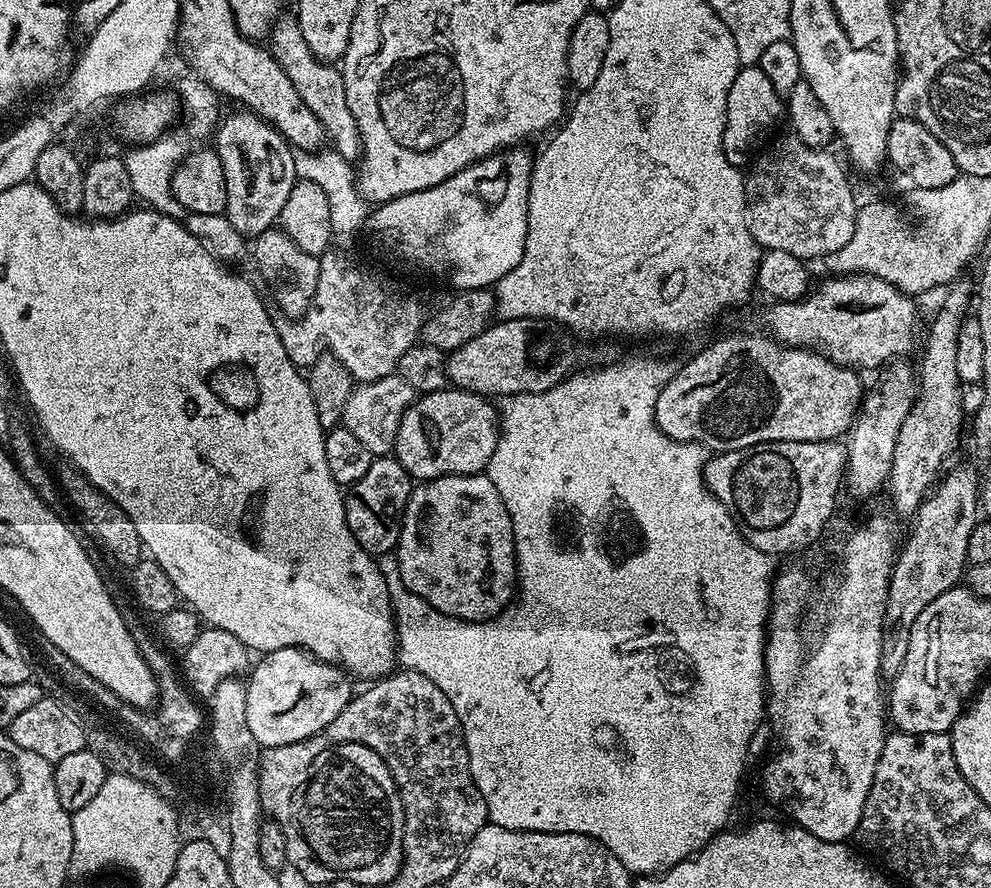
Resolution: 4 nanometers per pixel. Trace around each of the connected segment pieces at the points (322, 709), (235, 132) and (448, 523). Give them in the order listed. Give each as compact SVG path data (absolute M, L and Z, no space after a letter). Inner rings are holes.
M302 648L265 652L257 660L260 661L257 664L255 661L246 680L246 722L261 749L321 735L353 698L354 680L349 673L335 664L316 659Z
M247 110L232 112L216 128L216 144L214 151L222 162L224 181L226 182L227 216L234 222L234 230L238 230L245 238L255 238L279 221L282 206L286 206L286 198L290 198L290 190L297 182L293 149L287 140L276 129L271 128L265 120Z
M487 474L443 476L417 483L406 502L394 559L400 570L400 581L411 592L430 602L434 610L460 620L492 620L513 603L518 592L516 543L510 514Z

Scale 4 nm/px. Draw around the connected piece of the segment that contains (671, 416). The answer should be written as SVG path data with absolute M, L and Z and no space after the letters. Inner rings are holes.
M736 332L733 336L724 336L713 344L708 344L693 360L685 362L681 368L673 371L672 377L658 394L656 403L656 425L670 438L683 444L701 444L709 453L719 454L742 450L746 446L754 446L762 442L818 442L819 440L835 440L843 437L851 429L862 408L862 387L860 380L851 367L836 364L827 356L812 351L811 348L790 348L777 342L771 335L755 336L752 332Z

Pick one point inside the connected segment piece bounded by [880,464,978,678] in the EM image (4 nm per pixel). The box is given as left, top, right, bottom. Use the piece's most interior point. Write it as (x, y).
(932, 559)

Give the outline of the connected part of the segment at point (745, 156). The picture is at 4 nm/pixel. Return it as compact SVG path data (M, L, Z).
M759 66L741 67L739 74L734 78L734 86L730 86L730 94L726 98L722 134L722 150L726 162L730 162L735 168L743 169L757 155L761 145L773 135L772 127L782 120L785 112L786 104L781 92L774 90L770 78L762 74Z

